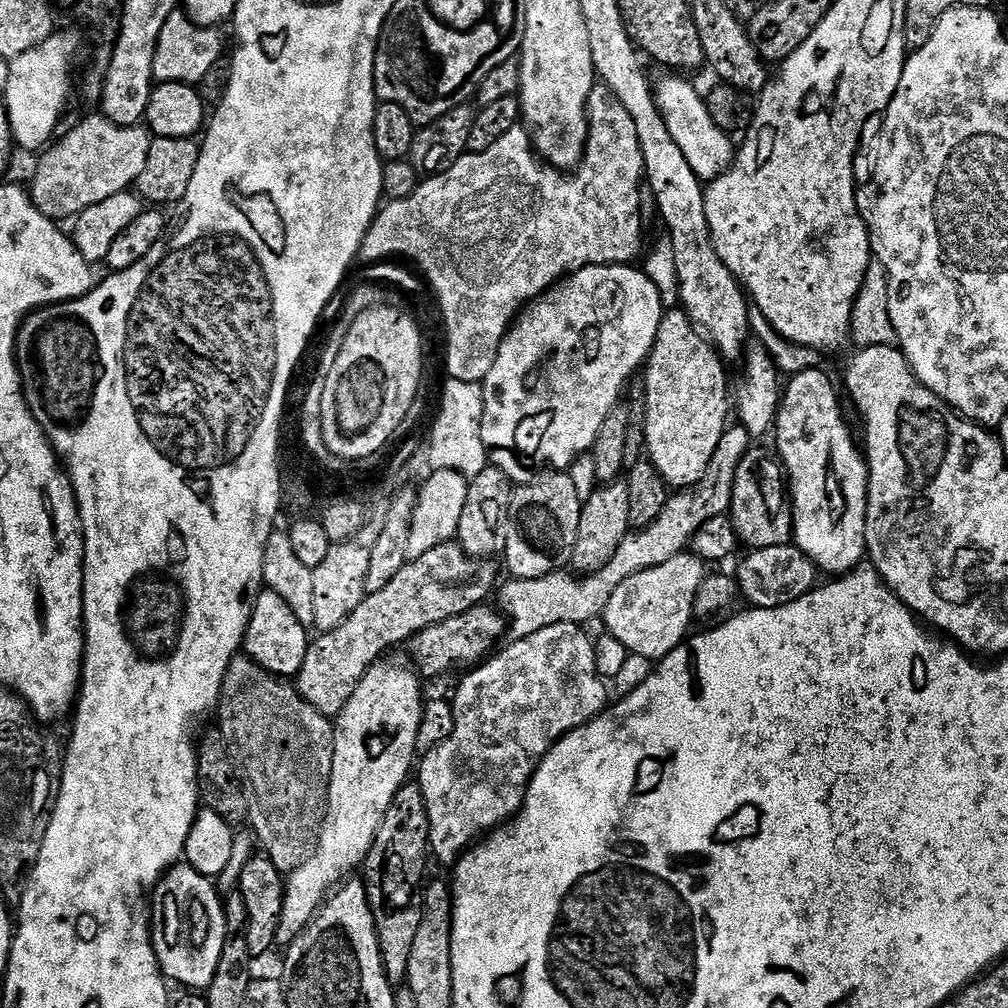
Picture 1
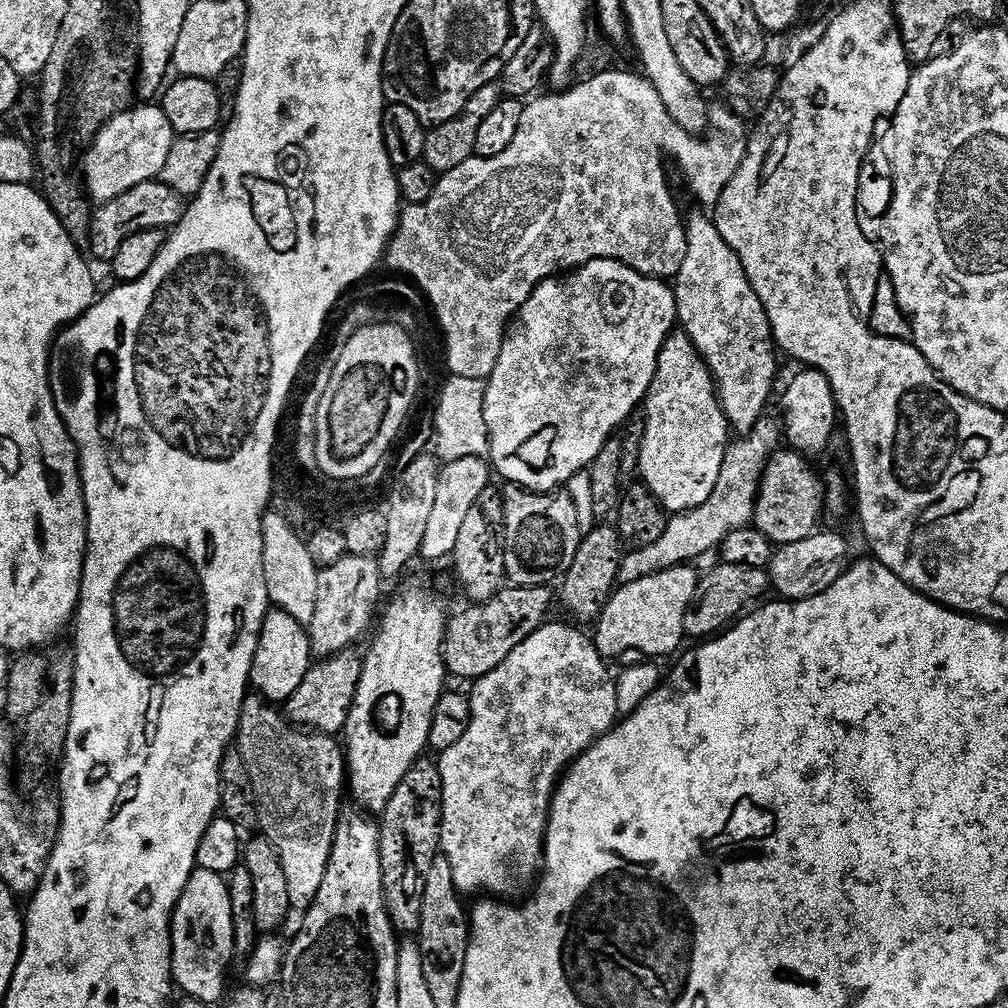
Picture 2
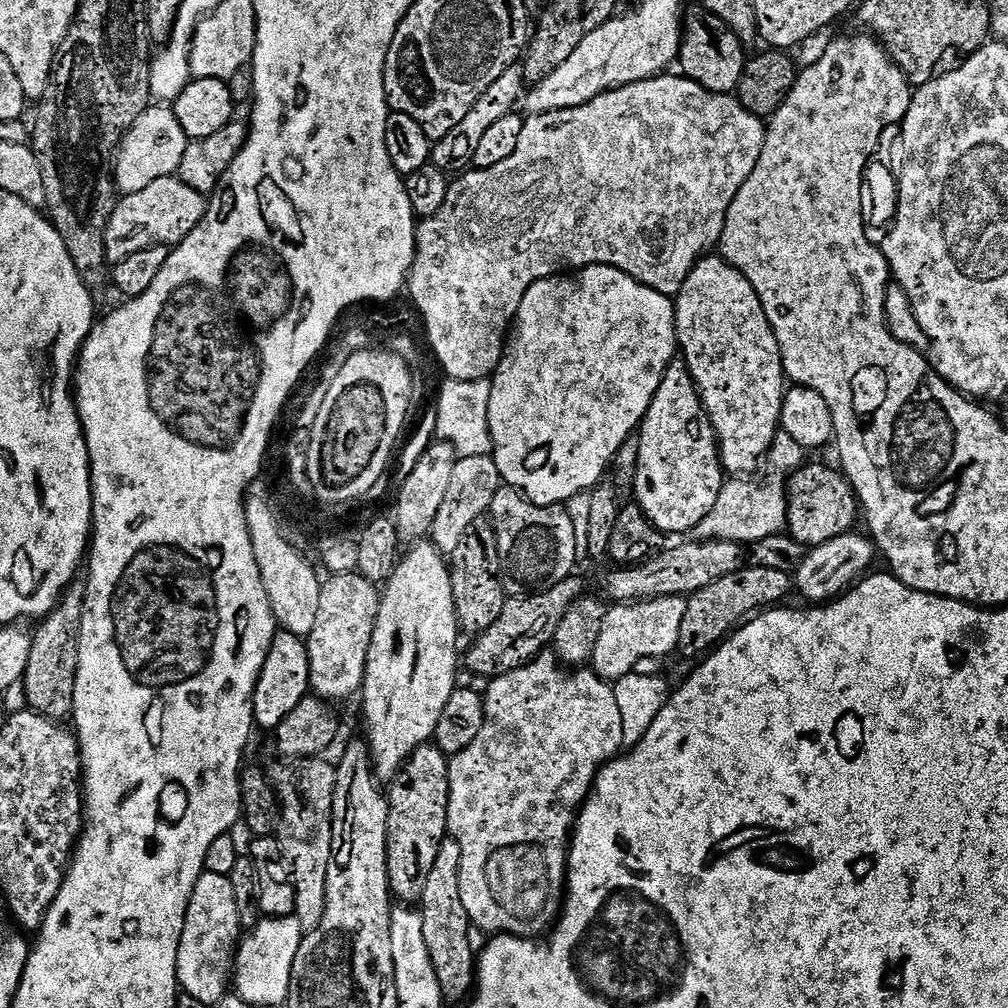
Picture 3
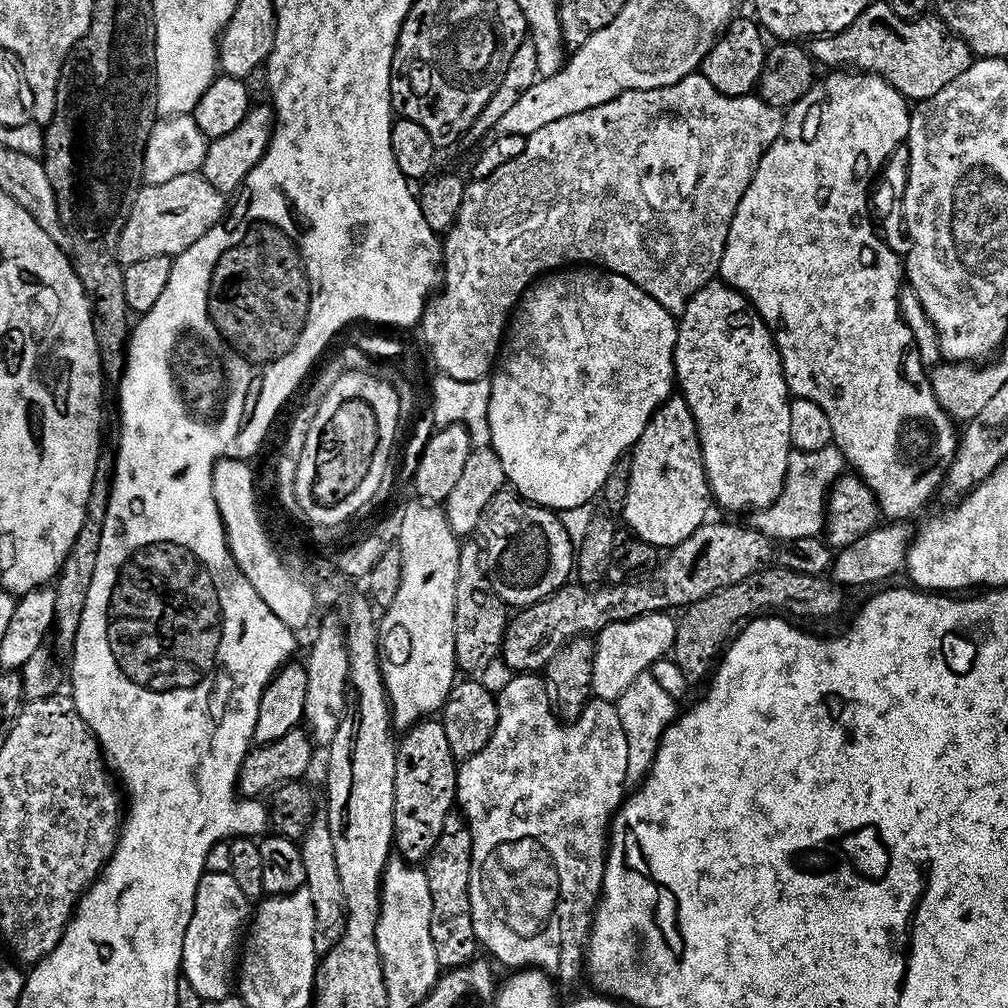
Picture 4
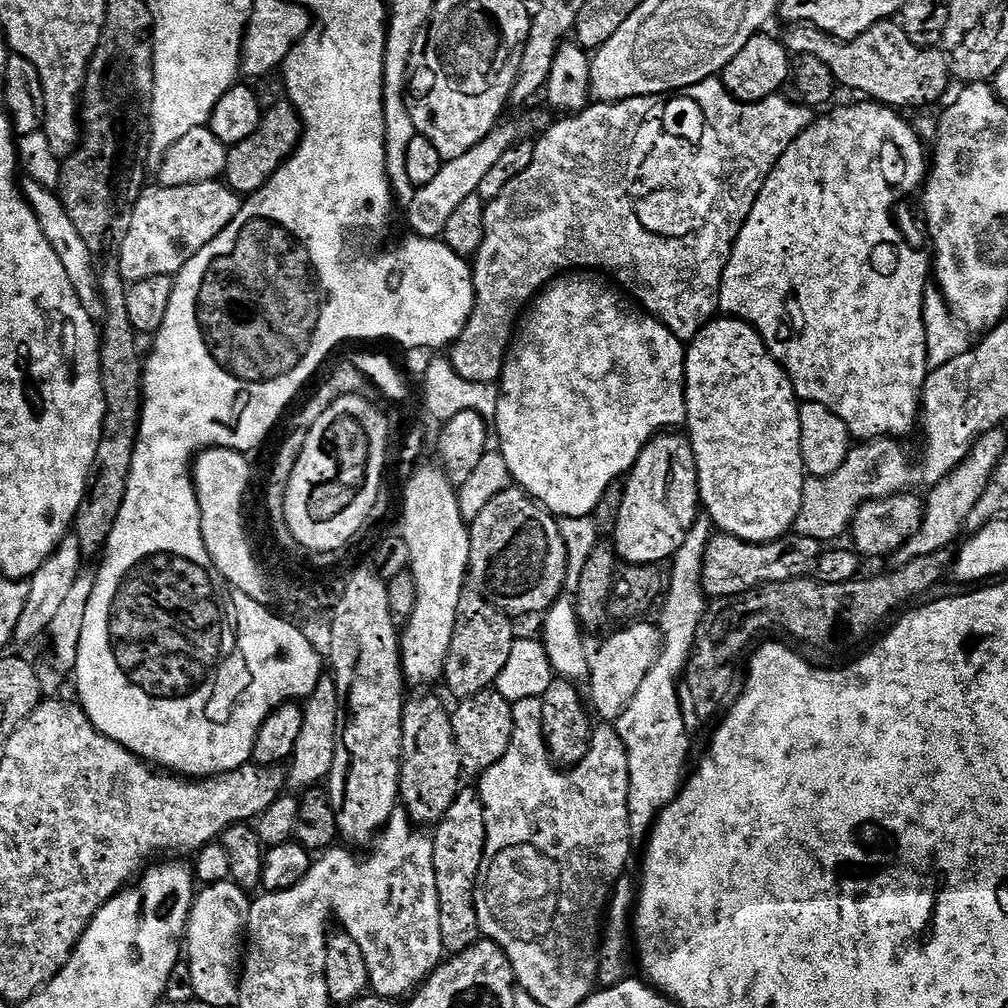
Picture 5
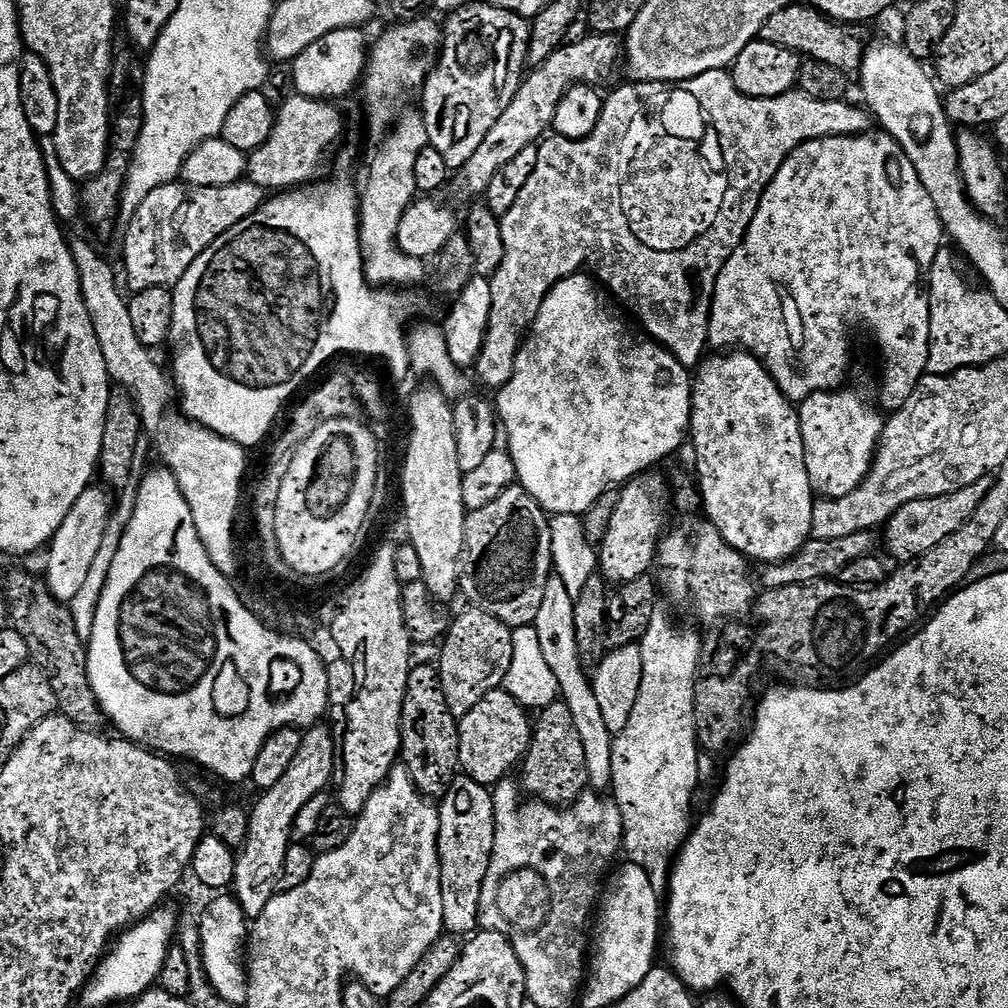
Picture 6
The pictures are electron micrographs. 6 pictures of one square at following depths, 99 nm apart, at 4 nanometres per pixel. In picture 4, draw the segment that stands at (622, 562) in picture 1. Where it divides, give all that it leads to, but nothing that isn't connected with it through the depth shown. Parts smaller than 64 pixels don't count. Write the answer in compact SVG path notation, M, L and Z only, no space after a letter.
M823 448L818 452L798 452L793 451L788 467L788 477L784 483L782 494L778 502L774 502L770 507L763 508L761 512L755 513L751 517L751 527L756 528L762 534L766 534L773 542L787 542L790 540L801 540L802 538L814 538L820 536L826 528L826 505L832 487L841 480L846 472L846 461L839 448Z

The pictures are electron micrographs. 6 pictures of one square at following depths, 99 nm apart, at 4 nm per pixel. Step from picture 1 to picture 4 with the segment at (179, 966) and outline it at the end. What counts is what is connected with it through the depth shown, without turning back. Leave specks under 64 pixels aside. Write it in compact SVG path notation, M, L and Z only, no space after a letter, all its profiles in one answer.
M208 872L200 879L194 902L194 918L190 918L190 926L184 939L182 976L190 982L190 986L194 986L194 990L198 990L198 994L206 1002L224 1000L233 995L238 949L241 947L242 933L250 916L248 904L250 897L242 894L242 889L238 887L238 882L234 882L231 874Z

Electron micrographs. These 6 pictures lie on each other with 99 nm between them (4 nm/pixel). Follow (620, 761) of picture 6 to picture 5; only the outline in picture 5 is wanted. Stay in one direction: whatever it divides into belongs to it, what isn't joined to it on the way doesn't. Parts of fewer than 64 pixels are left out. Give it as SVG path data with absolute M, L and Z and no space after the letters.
M706 514L697 515L686 538L683 539L679 549L673 555L670 562L670 580L661 599L662 606L660 614L656 618L657 628L661 636L661 652L656 661L650 666L646 678L642 678L642 686L638 686L638 694L625 706L621 716L614 721L616 732L622 738L626 746L626 758L630 770L630 788L628 794L628 809L630 810L630 826L633 837L644 838L651 833L652 825L655 824L657 816L671 800L680 793L681 787L686 779L684 763L688 760L688 728L684 725L684 712L680 709L680 692L676 689L676 683L681 683L686 672L686 665L691 656L693 642L696 640L697 628L708 602L703 593L703 566L705 546L709 538L714 534L712 519Z

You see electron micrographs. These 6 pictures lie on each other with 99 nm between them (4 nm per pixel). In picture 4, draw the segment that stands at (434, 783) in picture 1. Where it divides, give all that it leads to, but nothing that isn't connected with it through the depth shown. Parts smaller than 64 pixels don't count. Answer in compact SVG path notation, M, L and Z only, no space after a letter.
M518 674L513 677L509 685L498 695L496 701L498 706L498 726L494 732L494 738L490 740L486 746L486 750L482 750L478 754L474 754L474 758L463 761L459 765L456 777L458 778L458 786L456 787L456 799L458 801L459 811L462 813L468 829L472 831L472 877L470 878L470 906L472 907L472 917L474 918L474 934L478 941L479 947L489 952L487 955L491 957L497 965L505 964L506 967L512 968L508 970L543 970L547 976L552 977L553 981L559 982L561 985L572 984L579 976L583 977L586 972L586 953L588 950L588 940L592 936L592 921L594 913L600 903L601 896L604 895L604 875L608 866L608 849L610 847L610 829L612 821L616 819L616 813L624 807L626 799L626 791L624 787L630 783L628 771L630 770L630 742L626 742L626 730L622 730L622 718L620 717L620 709L613 701L593 699L584 707L584 713L578 717L575 722L565 722L556 714L556 709L552 707L552 699L548 697L548 686L545 677L540 674Z

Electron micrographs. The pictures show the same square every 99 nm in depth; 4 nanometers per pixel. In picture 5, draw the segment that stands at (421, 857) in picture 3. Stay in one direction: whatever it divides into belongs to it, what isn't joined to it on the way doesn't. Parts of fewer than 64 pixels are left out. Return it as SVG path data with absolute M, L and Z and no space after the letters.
M420 690L417 696L409 695L404 701L404 717L402 718L402 754L400 755L400 798L403 811L417 826L435 826L450 810L450 802L454 802L462 787L462 769L460 755L454 738L452 712L444 709L444 704L432 693L432 690Z

